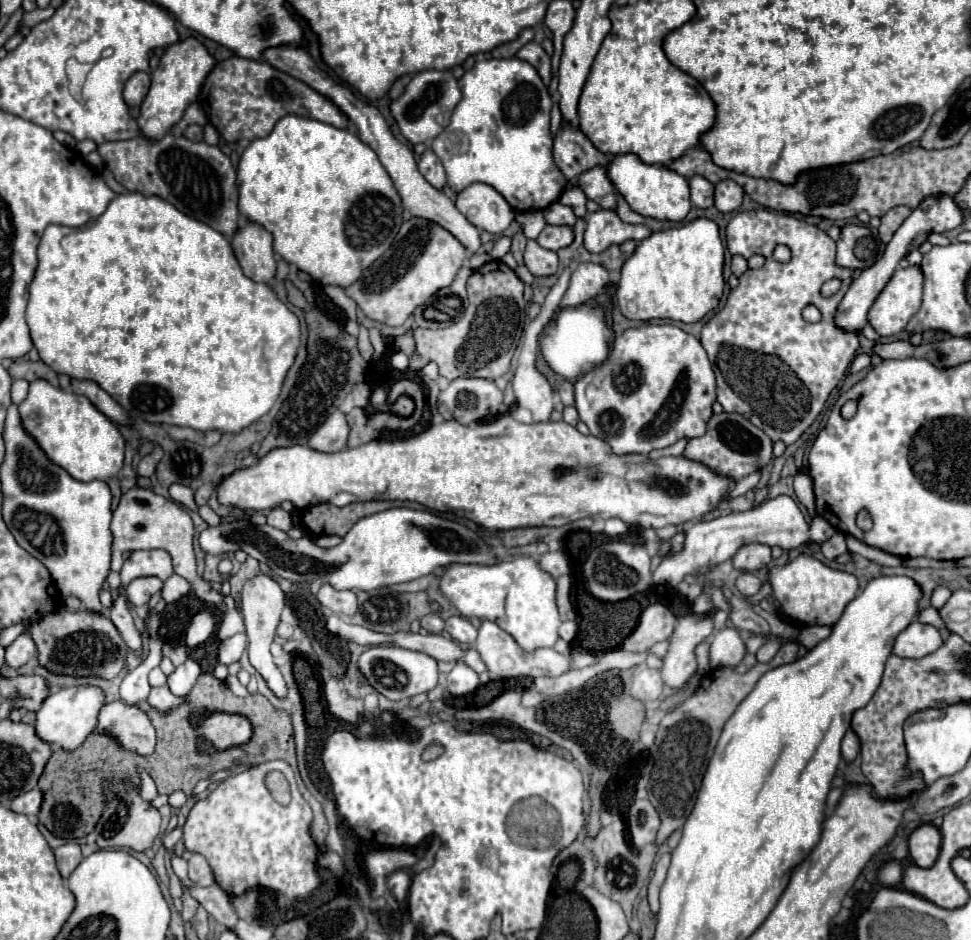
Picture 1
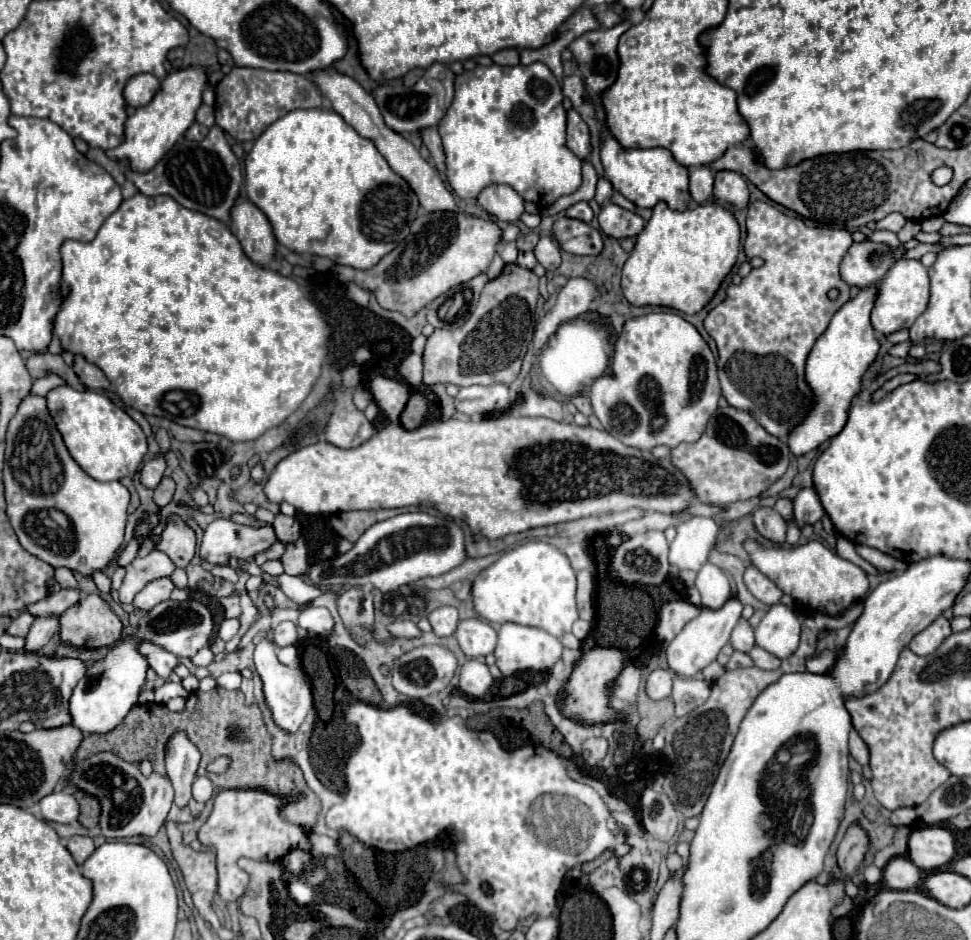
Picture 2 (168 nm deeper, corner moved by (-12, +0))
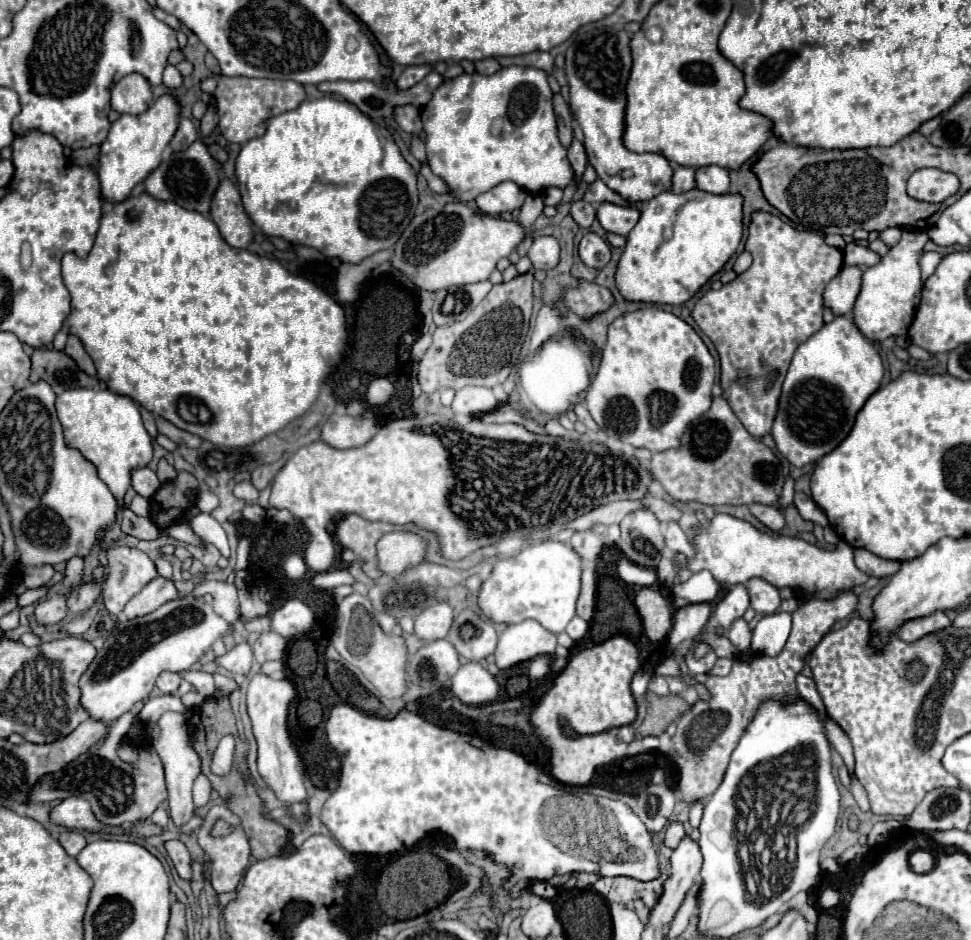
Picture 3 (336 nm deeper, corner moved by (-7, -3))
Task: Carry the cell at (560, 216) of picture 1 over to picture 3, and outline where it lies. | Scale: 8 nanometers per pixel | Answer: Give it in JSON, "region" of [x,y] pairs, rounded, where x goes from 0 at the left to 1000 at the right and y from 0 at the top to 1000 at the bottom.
{"region":[[[593,214],[589,216],[589,222],[587,222],[591,235],[597,239],[597,241],[608,241],[614,233],[614,222],[610,220],[610,216],[604,216],[604,214]]]}

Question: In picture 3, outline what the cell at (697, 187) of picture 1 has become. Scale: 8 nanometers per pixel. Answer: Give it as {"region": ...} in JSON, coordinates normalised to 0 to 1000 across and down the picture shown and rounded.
{"region":[[[694,178],[692,184],[692,203],[700,205],[700,203],[711,203],[713,199],[717,199],[717,190],[715,190],[715,180],[713,178]]]}

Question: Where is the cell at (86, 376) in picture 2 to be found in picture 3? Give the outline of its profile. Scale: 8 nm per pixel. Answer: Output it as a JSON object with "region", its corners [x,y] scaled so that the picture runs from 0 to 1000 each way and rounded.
{"region":[[[74,354],[70,356],[70,365],[68,365],[66,376],[72,378],[72,380],[80,386],[80,390],[82,390],[87,397],[99,399],[99,393],[97,393],[97,386],[95,386],[95,382],[93,382],[93,378],[89,376],[84,363],[82,363],[78,356],[74,356]]]}

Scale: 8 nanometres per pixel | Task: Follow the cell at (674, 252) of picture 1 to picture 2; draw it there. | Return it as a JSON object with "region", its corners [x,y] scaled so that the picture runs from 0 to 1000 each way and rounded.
{"region":[[[736,213],[705,226],[689,223],[685,215],[679,215],[642,283],[642,313],[652,326],[687,326],[703,334],[718,334],[757,283],[761,260],[763,245],[757,230]]]}

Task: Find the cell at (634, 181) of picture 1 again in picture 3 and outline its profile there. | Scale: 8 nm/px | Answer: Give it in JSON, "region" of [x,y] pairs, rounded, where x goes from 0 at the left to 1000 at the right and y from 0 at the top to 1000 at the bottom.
{"region":[[[616,29],[597,33],[583,54],[583,82],[587,93],[587,116],[591,118],[599,139],[606,171],[616,188],[636,207],[655,216],[676,210],[690,199],[692,178],[684,165],[653,163],[641,152],[645,88],[651,73],[649,37],[636,29]]]}

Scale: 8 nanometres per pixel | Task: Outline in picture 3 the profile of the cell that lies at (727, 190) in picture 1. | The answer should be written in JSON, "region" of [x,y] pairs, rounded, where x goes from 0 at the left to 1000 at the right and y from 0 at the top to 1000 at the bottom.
{"region":[[[729,176],[729,178],[719,178],[717,180],[717,199],[729,205],[750,205],[752,188],[750,182],[739,178],[739,176]]]}

